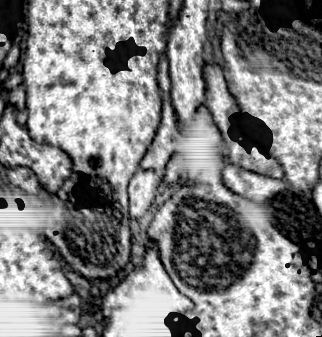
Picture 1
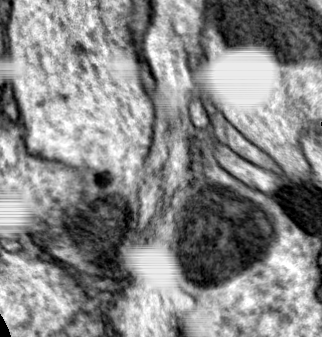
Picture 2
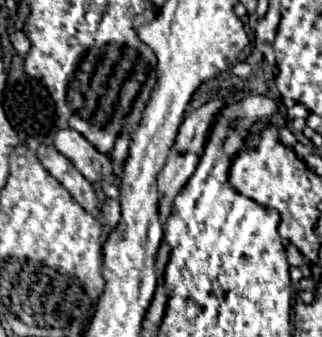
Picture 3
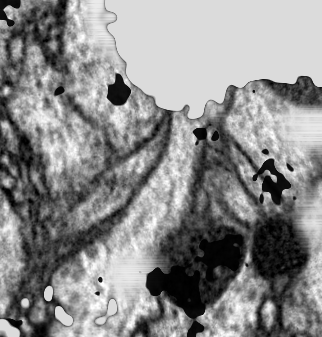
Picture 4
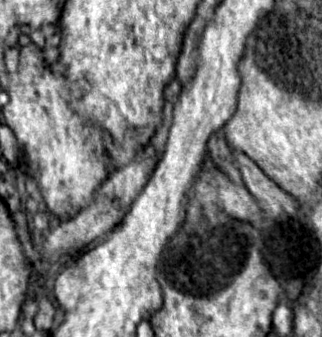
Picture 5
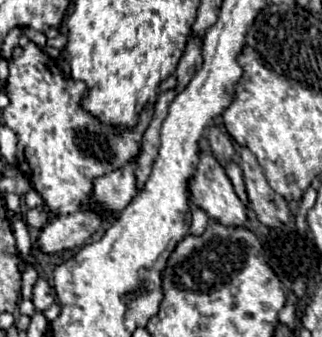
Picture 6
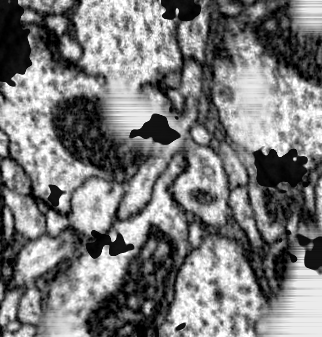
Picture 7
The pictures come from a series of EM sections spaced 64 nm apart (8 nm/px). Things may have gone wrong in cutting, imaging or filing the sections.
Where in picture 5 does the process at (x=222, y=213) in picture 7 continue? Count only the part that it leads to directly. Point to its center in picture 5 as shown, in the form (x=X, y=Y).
(x=216, y=192)

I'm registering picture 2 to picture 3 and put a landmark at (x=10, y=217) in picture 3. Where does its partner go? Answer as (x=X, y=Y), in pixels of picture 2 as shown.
(x=287, y=103)

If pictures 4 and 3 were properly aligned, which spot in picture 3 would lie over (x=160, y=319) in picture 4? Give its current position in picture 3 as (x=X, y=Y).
(x=138, y=24)

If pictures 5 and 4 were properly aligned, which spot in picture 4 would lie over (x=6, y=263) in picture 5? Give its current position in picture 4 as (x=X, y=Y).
(x=5, y=255)

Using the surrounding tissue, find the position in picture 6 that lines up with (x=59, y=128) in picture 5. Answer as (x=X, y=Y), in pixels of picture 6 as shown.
(x=58, y=130)

